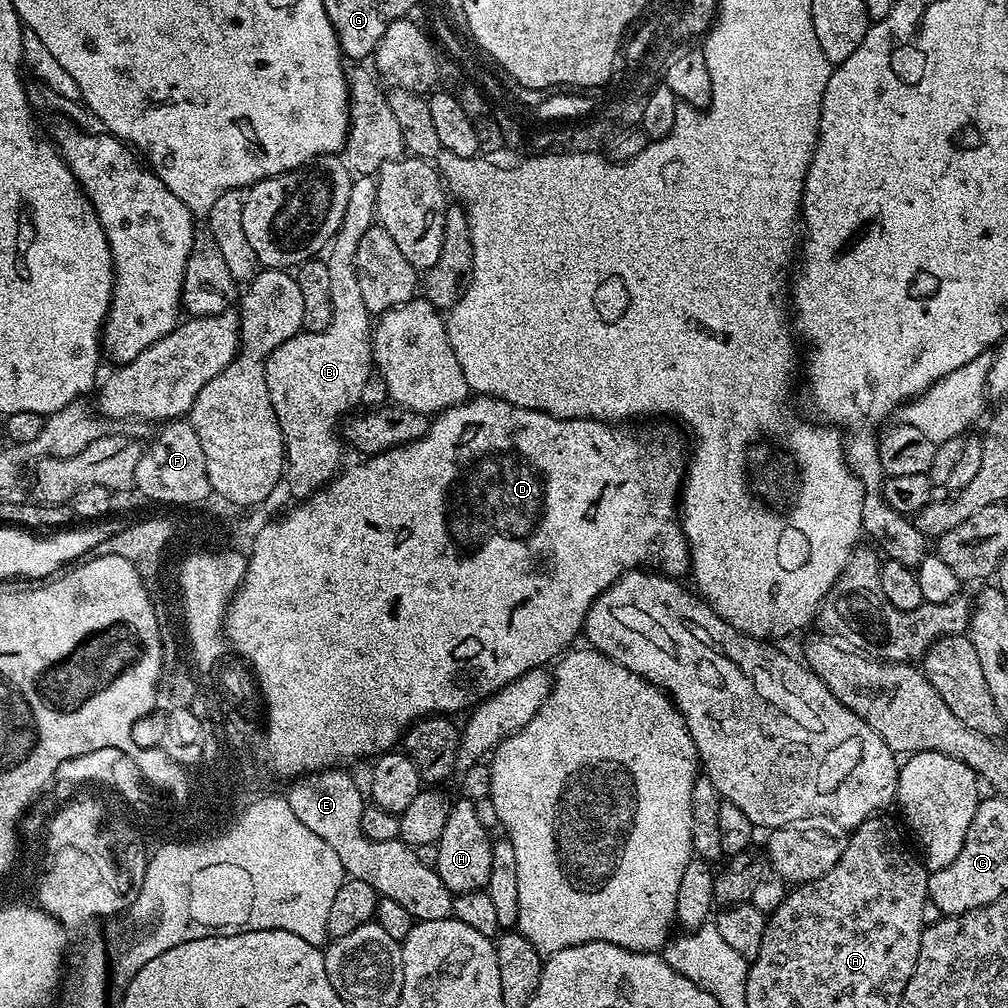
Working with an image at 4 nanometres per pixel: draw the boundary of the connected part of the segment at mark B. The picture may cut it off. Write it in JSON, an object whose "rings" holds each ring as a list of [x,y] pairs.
{"rings":[[[356,176],[350,186],[350,202],[346,202],[342,226],[326,249],[332,303],[330,326],[321,332],[302,330],[294,338],[286,338],[286,342],[270,353],[264,363],[266,390],[270,390],[270,402],[284,439],[286,480],[292,483],[293,494],[300,496],[296,498],[307,498],[319,492],[341,471],[342,436],[338,425],[353,411],[352,407],[359,405],[362,386],[366,386],[374,374],[374,320],[366,310],[366,302],[362,302],[356,259],[358,242],[362,242],[366,230],[374,227],[375,220],[376,178]]]}

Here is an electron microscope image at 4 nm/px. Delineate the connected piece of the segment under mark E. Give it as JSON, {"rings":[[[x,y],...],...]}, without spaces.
{"rings":[[[335,767],[305,774],[289,783],[292,785],[286,791],[286,799],[298,822],[314,830],[322,842],[332,847],[334,854],[338,854],[338,862],[342,862],[345,873],[351,879],[366,882],[380,898],[399,902],[405,910],[410,910],[413,921],[449,919],[454,894],[446,882],[442,882],[433,865],[420,861],[413,845],[401,839],[374,842],[364,836],[362,814],[366,796],[361,785],[359,788],[344,772],[347,771]]]}

